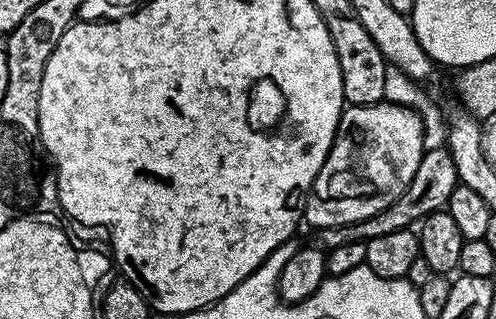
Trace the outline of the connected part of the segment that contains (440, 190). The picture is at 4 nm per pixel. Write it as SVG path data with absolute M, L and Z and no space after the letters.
M444 148L428 149L424 152L421 163L418 164L417 172L413 175L413 181L406 192L394 202L385 212L371 216L361 223L345 223L341 227L325 227L315 229L313 235L314 244L324 251L330 251L333 247L341 247L348 243L367 242L378 235L389 234L390 231L410 228L420 222L431 213L446 210L449 203L449 195L459 185L457 167L453 163L453 155Z

